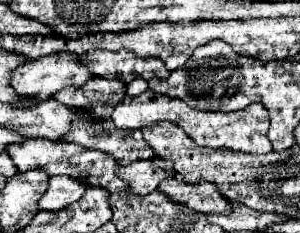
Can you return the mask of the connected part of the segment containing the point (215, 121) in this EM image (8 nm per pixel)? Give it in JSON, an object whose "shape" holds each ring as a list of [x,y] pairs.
{"shape":[[[148,89],[138,97],[126,95],[122,99],[122,103],[118,103],[118,107],[114,109],[112,121],[118,129],[144,129],[146,125],[152,125],[158,121],[170,121],[170,123],[176,123],[178,127],[182,127],[184,133],[202,147],[212,147],[212,149],[228,147],[228,149],[252,151],[252,153],[272,151],[272,143],[266,137],[268,127],[270,127],[270,117],[268,117],[266,107],[262,107],[262,103],[260,105],[252,103],[250,107],[246,107],[242,111],[208,113],[208,111],[194,111],[192,107],[188,107],[186,103],[182,103],[178,99],[170,99],[168,95]]]}

